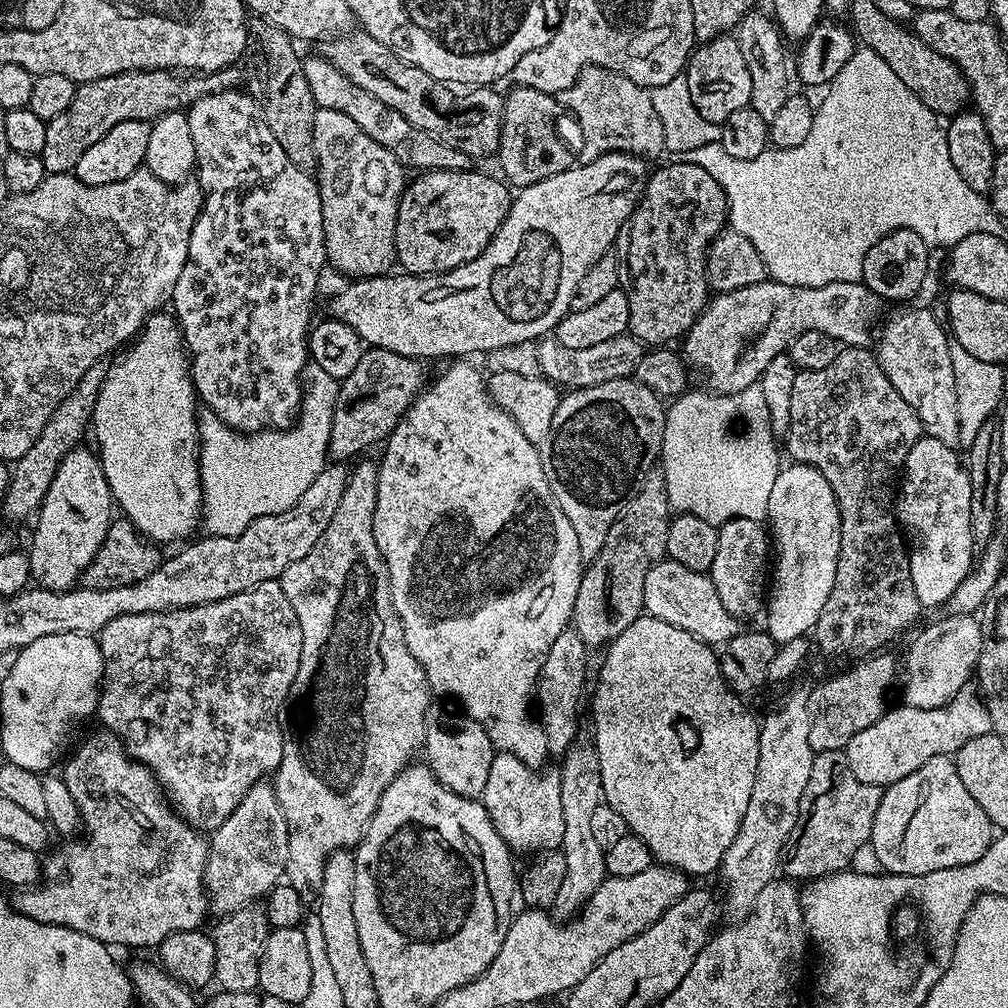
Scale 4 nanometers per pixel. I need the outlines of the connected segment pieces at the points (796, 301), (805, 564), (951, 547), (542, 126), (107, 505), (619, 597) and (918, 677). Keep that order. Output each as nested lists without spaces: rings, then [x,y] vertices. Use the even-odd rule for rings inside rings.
[[[769,278],[754,286],[742,286],[742,290],[713,295],[683,337],[682,355],[695,371],[697,368],[704,375],[705,382],[709,384],[705,385],[713,393],[722,396],[744,394],[751,389],[748,388],[751,384],[752,387],[759,385],[762,370],[766,370],[770,358],[781,355],[788,344],[794,342],[798,334],[806,334],[806,330],[818,330],[818,334],[826,334],[840,346],[868,348],[874,340],[868,331],[876,323],[881,323],[880,315],[884,308],[885,301],[859,280],[830,282],[826,286],[790,286]]]
[[[795,462],[789,465],[789,468],[781,467],[774,482],[766,517],[774,545],[774,567],[766,593],[766,631],[778,646],[807,637],[815,629],[818,614],[822,614],[830,590],[834,590],[834,570],[838,570],[840,549],[840,515],[830,482],[814,466]]]
[[[927,434],[921,435],[920,440],[910,446],[910,454],[904,463],[902,479],[899,481],[894,501],[896,523],[900,525],[910,545],[908,561],[910,578],[914,582],[914,594],[918,594],[918,602],[924,610],[936,608],[939,604],[940,607],[947,605],[954,590],[962,586],[962,582],[974,567],[974,549],[970,538],[970,478],[967,467],[956,454],[956,448],[946,446]]]
[[[516,86],[511,90],[512,93],[504,96],[504,125],[500,131],[498,161],[503,179],[519,190],[554,174],[562,174],[562,170],[573,167],[574,159],[556,129],[557,97],[542,90],[530,90],[530,86]]]
[[[74,447],[62,458],[57,473],[50,482],[50,488],[45,492],[40,509],[34,516],[36,529],[32,532],[32,548],[27,549],[32,580],[39,587],[49,588],[55,592],[67,592],[69,588],[77,587],[86,566],[90,566],[94,554],[98,554],[98,546],[102,546],[106,530],[114,519],[112,491],[100,465],[100,457],[91,447],[88,447],[89,449],[84,447]]]
[[[653,470],[640,483],[638,490],[626,502],[622,514],[610,526],[610,534],[606,534],[606,542],[602,550],[585,567],[584,577],[578,586],[578,598],[574,598],[574,610],[572,611],[571,627],[587,644],[589,649],[603,649],[626,630],[644,612],[644,587],[646,586],[646,574],[658,561],[666,556],[666,534],[668,533],[668,521],[670,509],[668,507],[668,495],[666,494],[666,482],[663,471]]]
[[[944,614],[941,620],[928,624],[912,640],[902,656],[903,703],[918,710],[934,710],[946,706],[969,687],[973,679],[978,654],[982,650],[982,630],[975,615]],[[904,680],[904,685],[903,684]]]

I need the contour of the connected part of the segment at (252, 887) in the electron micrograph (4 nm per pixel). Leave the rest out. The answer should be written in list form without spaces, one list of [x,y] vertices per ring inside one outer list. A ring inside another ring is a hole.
[[[261,782],[253,786],[249,792],[242,798],[242,802],[238,802],[238,806],[234,810],[234,814],[230,814],[230,818],[226,818],[226,822],[222,822],[222,826],[218,826],[216,831],[211,833],[208,840],[208,861],[206,862],[206,870],[204,871],[204,889],[208,892],[208,907],[213,913],[217,912],[217,917],[223,918],[230,915],[234,910],[245,908],[247,904],[257,903],[261,898],[267,897],[268,893],[281,883],[282,877],[285,875],[288,867],[288,823],[282,814],[282,806],[276,797],[276,789],[271,783]]]

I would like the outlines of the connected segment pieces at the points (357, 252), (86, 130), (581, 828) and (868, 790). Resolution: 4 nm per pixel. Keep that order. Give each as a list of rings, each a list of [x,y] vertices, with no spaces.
[[[317,108],[314,114],[314,154],[316,166],[314,179],[320,185],[322,198],[322,218],[324,219],[324,255],[327,263],[332,264],[348,278],[382,276],[393,271],[396,259],[396,223],[400,196],[406,187],[404,165],[386,150],[378,146],[374,138],[350,119],[342,110]]]
[[[235,67],[223,68],[221,72],[211,74],[181,74],[176,70],[159,68],[149,72],[123,72],[79,85],[74,102],[70,102],[70,106],[66,106],[58,118],[48,121],[46,126],[46,146],[42,146],[39,154],[45,173],[71,173],[78,158],[82,158],[82,154],[86,154],[86,150],[90,150],[90,146],[102,138],[102,134],[114,130],[118,122],[152,122],[165,112],[187,110],[206,94],[231,89],[235,80],[238,80]]]
[[[581,731],[572,741],[568,751],[562,757],[559,765],[560,793],[562,794],[562,819],[566,831],[562,834],[559,851],[566,858],[566,872],[562,878],[557,896],[550,905],[550,912],[557,921],[567,922],[583,908],[584,904],[592,897],[594,890],[606,879],[606,862],[604,849],[594,838],[592,829],[592,814],[598,810],[602,802],[602,778],[598,766],[598,750],[591,731]]]
[[[843,750],[815,753],[810,782],[806,782],[800,803],[806,815],[794,840],[796,853],[783,857],[783,875],[793,882],[811,882],[819,876],[845,871],[862,844],[871,841],[874,814],[878,814],[881,795],[882,789],[878,786],[854,778],[854,770],[850,770],[850,762]]]

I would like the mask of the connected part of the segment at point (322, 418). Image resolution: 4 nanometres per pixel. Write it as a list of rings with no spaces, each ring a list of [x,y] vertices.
[[[311,362],[304,365],[304,374],[302,377],[302,403],[298,413],[298,422],[293,423],[292,427],[283,430],[265,430],[262,432],[243,433],[237,432],[235,428],[229,428],[223,424],[218,417],[210,411],[204,410],[199,413],[198,423],[200,425],[200,488],[204,491],[204,502],[202,505],[202,528],[209,536],[237,536],[242,534],[242,530],[246,530],[246,526],[250,526],[250,522],[254,522],[260,516],[269,516],[270,514],[282,514],[282,510],[290,510],[290,506],[294,506],[294,502],[298,502],[298,498],[302,498],[302,494],[306,494],[306,486],[310,486],[310,482],[314,482],[314,478],[318,478],[318,474],[326,466],[329,459],[328,443],[330,442],[330,422],[334,418],[334,406],[336,399],[340,393],[340,381],[335,380],[330,374],[326,374],[326,370],[322,370],[322,366]]]

